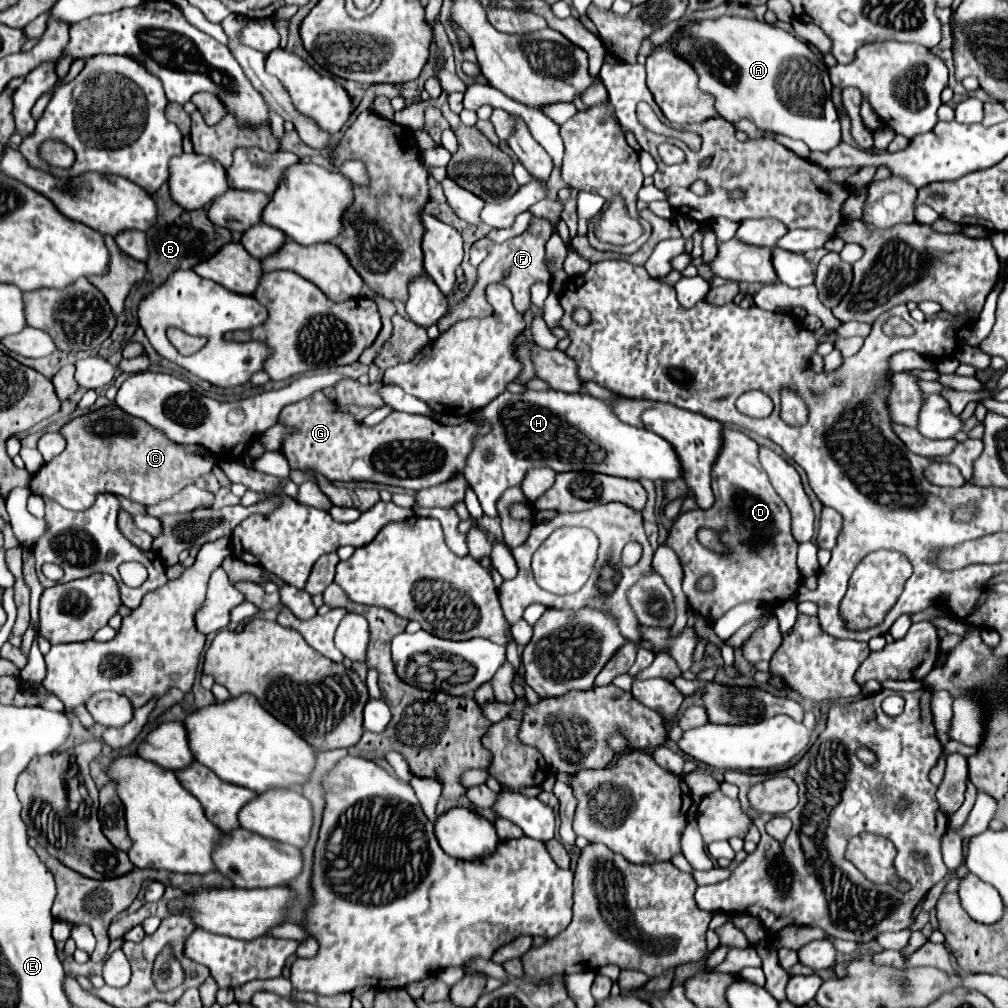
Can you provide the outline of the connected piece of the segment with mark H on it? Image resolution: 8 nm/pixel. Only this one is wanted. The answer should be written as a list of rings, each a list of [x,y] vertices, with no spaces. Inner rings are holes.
[[[529,390],[525,394],[511,394],[503,392],[493,400],[493,404],[485,406],[481,410],[481,416],[477,420],[491,420],[493,432],[489,436],[483,436],[481,440],[475,440],[473,446],[473,456],[469,458],[469,464],[463,472],[465,480],[477,494],[483,510],[487,516],[497,518],[497,500],[503,496],[503,492],[511,486],[521,486],[521,480],[525,478],[527,470],[539,468],[539,466],[549,466],[555,472],[601,472],[609,476],[619,476],[627,480],[663,480],[663,482],[673,482],[677,478],[683,478],[683,468],[681,460],[675,452],[675,448],[657,436],[655,432],[649,432],[645,428],[635,428],[625,422],[621,422],[613,408],[599,400],[593,398],[591,394],[567,394],[559,390]]]

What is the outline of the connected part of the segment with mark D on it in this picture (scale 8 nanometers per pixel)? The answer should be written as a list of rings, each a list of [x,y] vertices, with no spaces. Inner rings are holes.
[[[725,428],[725,448],[713,466],[713,494],[715,502],[709,510],[681,514],[667,538],[667,544],[681,560],[683,592],[693,610],[711,624],[733,606],[749,600],[757,600],[767,608],[791,600],[803,584],[797,568],[799,544],[791,534],[791,514],[759,462],[757,442],[739,430]],[[699,528],[715,530],[727,552],[719,554],[705,548],[697,540]],[[703,576],[713,578],[709,592],[699,590]]]

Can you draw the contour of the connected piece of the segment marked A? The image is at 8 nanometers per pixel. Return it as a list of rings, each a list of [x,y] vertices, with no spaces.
[[[723,16],[719,20],[703,20],[683,28],[683,32],[685,36],[673,50],[685,60],[689,60],[693,68],[697,68],[699,88],[715,96],[715,108],[721,118],[733,124],[743,118],[749,118],[761,130],[771,130],[795,140],[803,140],[811,150],[821,152],[827,152],[841,142],[839,118],[831,100],[829,68],[825,66],[823,56],[811,50],[807,42],[799,40],[797,36],[791,36],[789,32],[773,24],[733,16]]]

